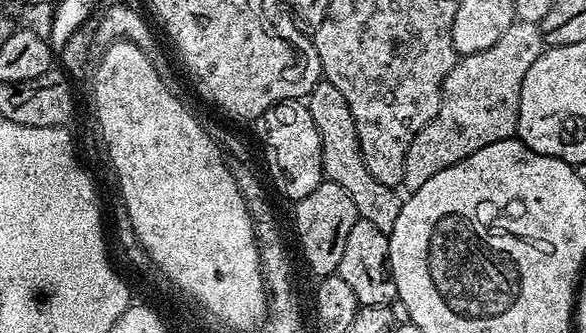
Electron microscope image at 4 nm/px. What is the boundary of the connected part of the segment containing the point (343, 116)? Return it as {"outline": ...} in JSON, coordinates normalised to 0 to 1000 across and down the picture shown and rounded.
{"outline":[[[546,240],[532,264],[532,276],[522,285],[519,297],[526,336],[532,336],[532,360],[539,360],[539,396],[546,396],[546,456],[549,459],[549,520],[553,526],[555,544],[572,547],[580,553],[580,565],[587,565],[587,577],[594,577],[594,589],[601,589],[601,613],[608,613],[608,637],[613,655],[628,661],[628,673],[637,673],[640,685],[648,685],[648,697],[655,697],[664,706],[666,688],[676,673],[676,649],[683,649],[683,625],[689,604],[688,586],[679,586],[681,577],[674,562],[664,559],[662,553],[648,553],[648,541],[642,541],[642,529],[635,529],[635,517],[628,517],[628,492],[621,492],[621,468],[614,456],[614,420],[608,408],[608,360],[601,360],[601,333],[594,327],[594,300],[587,300],[587,288],[582,276],[573,267],[573,252],[565,246]]]}

